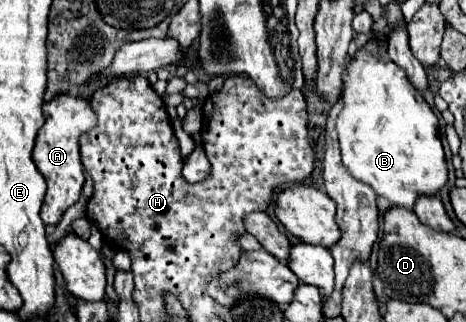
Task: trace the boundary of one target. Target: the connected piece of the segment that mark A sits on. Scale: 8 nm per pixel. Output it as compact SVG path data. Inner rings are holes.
M57 95L51 103L43 105L45 123L37 133L33 147L33 161L47 181L47 195L41 207L41 219L45 225L57 225L73 203L77 203L83 189L83 163L79 157L79 137L95 127L97 117L89 101L69 95Z

